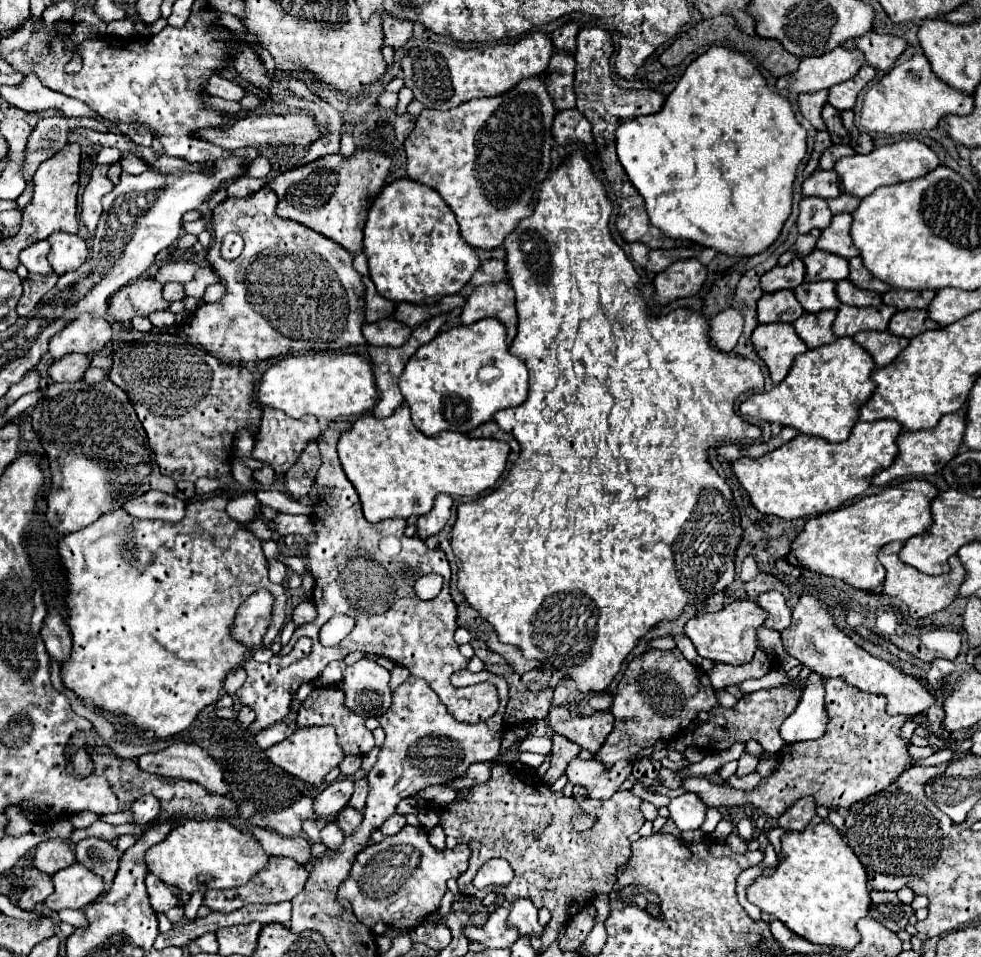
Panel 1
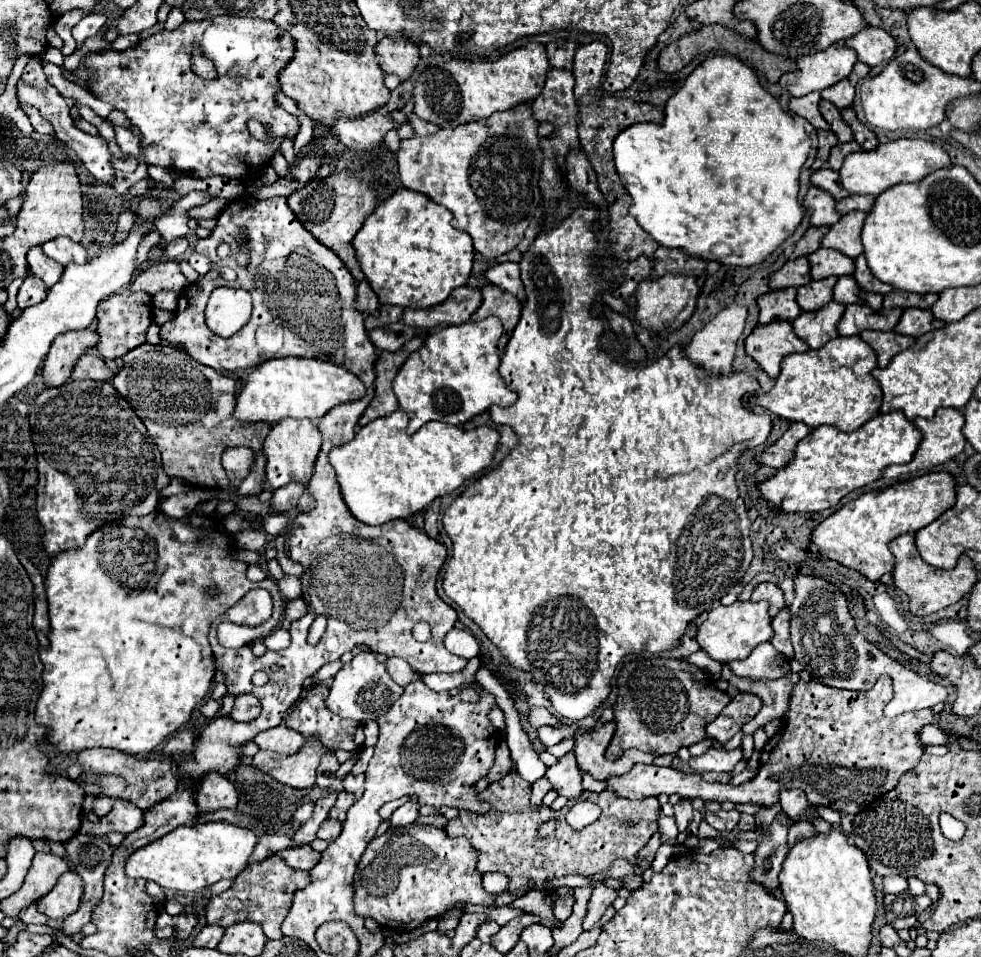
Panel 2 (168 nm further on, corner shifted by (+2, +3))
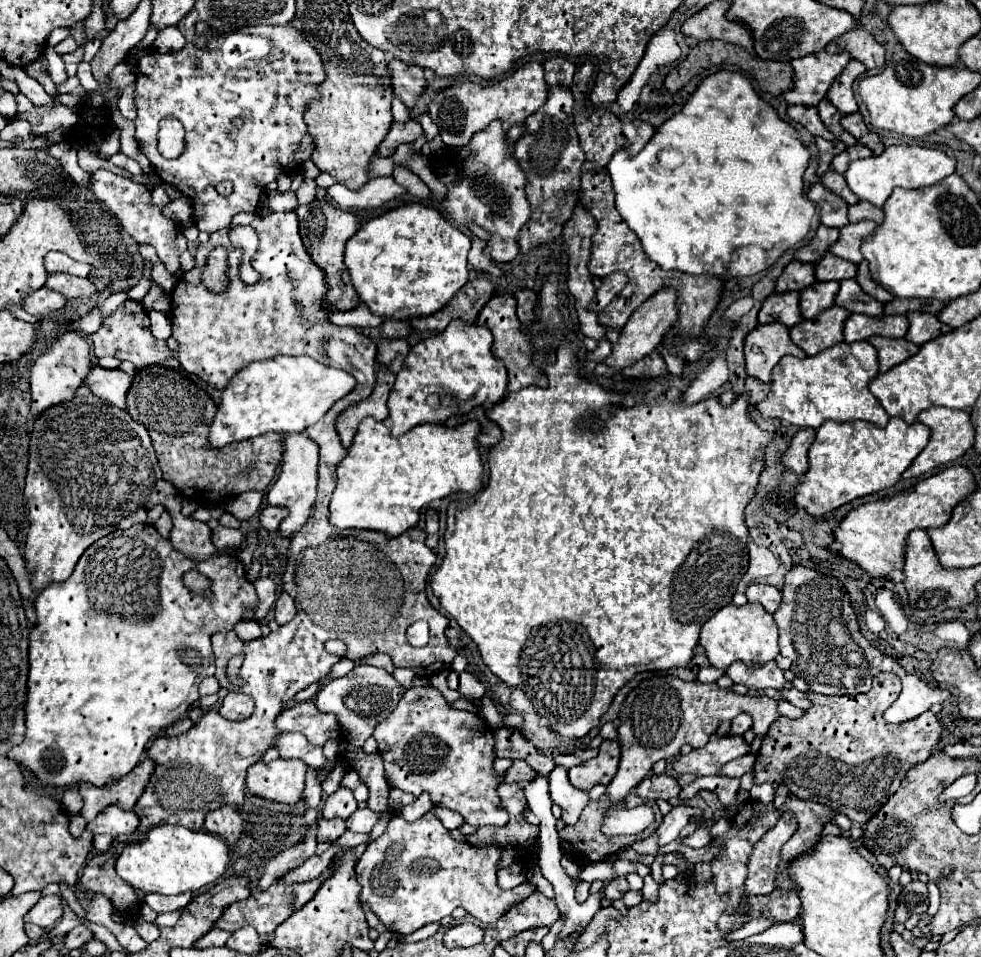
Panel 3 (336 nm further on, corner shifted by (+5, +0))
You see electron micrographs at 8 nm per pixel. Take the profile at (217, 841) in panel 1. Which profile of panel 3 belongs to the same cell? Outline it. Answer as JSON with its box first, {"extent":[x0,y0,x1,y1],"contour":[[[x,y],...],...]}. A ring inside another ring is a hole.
{"extent":[115,825,231,895],"contour":[[[181,825],[153,827],[143,841],[127,845],[115,861],[117,875],[143,893],[179,895],[185,891],[199,891],[217,881],[231,861],[229,847],[207,831],[189,831]]]}

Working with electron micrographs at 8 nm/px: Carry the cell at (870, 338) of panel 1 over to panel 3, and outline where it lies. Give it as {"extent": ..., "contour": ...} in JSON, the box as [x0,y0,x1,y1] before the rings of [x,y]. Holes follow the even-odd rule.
{"extent":[869,337,919,373],"contour":[[[869,337],[871,345],[877,349],[879,355],[879,373],[889,371],[891,367],[903,363],[911,355],[919,351],[917,345],[909,343],[907,339],[887,339],[887,337]]]}

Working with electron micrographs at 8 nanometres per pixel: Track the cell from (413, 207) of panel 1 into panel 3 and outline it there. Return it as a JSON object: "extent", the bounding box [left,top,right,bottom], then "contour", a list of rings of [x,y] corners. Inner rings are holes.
{"extent":[343,203,469,319],"contour":[[[421,203],[379,215],[347,241],[343,263],[359,299],[379,317],[413,319],[443,309],[467,283],[469,235],[453,227],[437,209]]]}

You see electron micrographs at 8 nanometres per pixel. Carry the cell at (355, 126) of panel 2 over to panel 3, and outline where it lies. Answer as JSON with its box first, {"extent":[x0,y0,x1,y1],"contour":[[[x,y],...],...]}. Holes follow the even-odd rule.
{"extent":[379,119,423,157],"contour":[[[409,119],[409,123],[403,123],[403,125],[393,123],[393,129],[387,133],[385,141],[381,143],[379,155],[381,155],[381,157],[391,157],[391,155],[397,151],[399,145],[403,145],[403,143],[413,143],[421,133],[423,133],[423,129],[421,129],[421,125],[419,125],[417,121],[411,121],[411,119]]]}

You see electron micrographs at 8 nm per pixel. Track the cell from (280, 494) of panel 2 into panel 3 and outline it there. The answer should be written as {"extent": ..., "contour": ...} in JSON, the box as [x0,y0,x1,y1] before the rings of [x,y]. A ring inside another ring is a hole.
{"extent":[259,505,287,531],"contour":[[[267,505],[267,507],[259,513],[259,523],[261,523],[261,527],[263,527],[265,531],[277,531],[277,529],[279,529],[279,523],[285,519],[285,513],[287,513],[287,509]]]}

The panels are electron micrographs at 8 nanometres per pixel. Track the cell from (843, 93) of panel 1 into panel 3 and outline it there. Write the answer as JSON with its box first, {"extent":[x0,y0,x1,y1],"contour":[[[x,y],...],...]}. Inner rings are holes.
{"extent":[826,59,865,115],"contour":[[[851,59],[845,69],[841,71],[841,75],[833,81],[826,98],[831,101],[838,111],[843,115],[855,113],[858,111],[858,104],[855,100],[855,93],[853,93],[853,81],[865,73],[865,65],[861,65],[859,61]]]}

